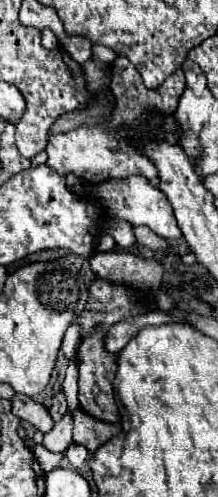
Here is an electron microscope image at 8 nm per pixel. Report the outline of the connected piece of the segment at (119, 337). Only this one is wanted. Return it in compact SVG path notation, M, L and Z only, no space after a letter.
M159 310L155 312L147 312L147 314L141 314L141 316L133 316L133 318L127 318L123 322L117 322L109 328L107 336L105 336L105 348L107 352L113 352L117 354L119 350L123 350L127 346L127 342L143 328L143 326L149 326L149 324L167 324L167 322L185 322L183 318L173 318L169 314L163 314Z

